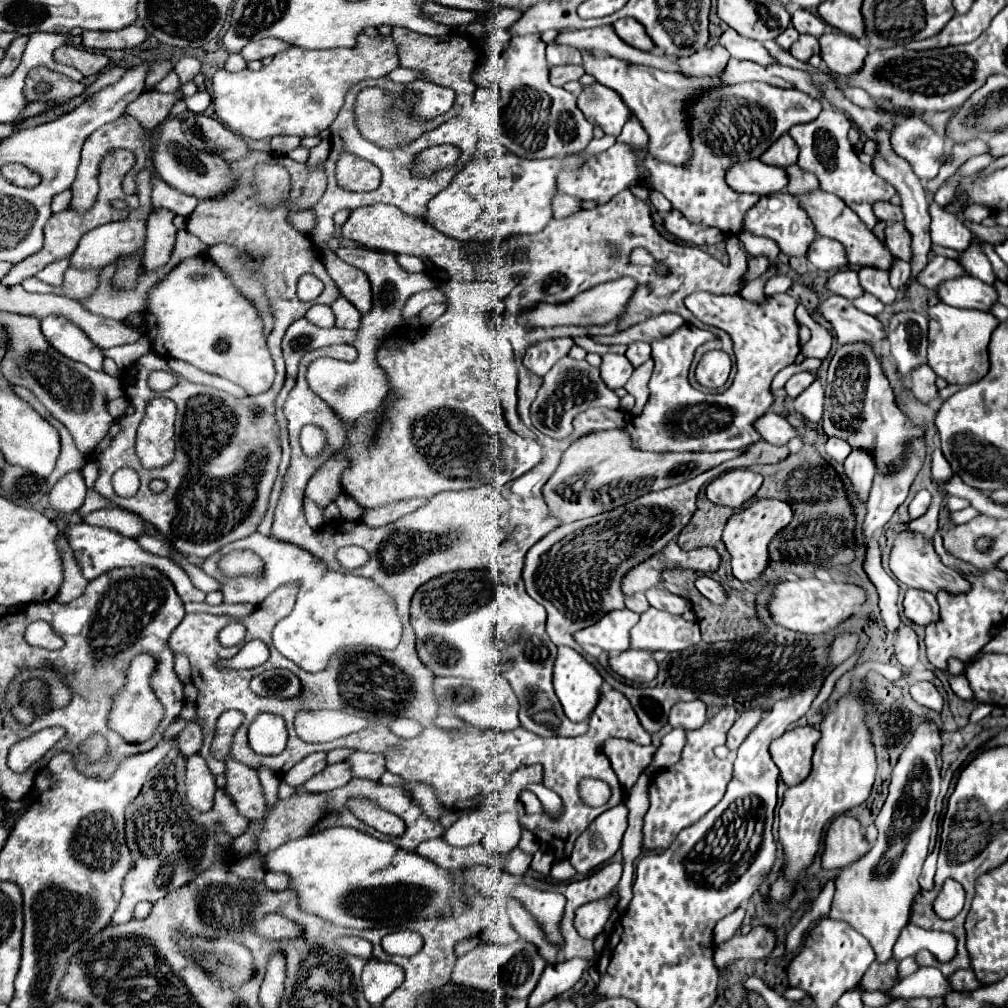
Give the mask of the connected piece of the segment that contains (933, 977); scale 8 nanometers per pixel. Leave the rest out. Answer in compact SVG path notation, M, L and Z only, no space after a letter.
M919 968L915 974L899 980L899 984L895 984L895 988L887 990L885 994L895 1000L909 1000L919 997L945 997L949 992L951 986L937 968Z

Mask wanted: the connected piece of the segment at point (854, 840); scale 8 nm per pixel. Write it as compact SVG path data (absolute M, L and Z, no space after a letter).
M839 816L831 822L825 840L823 852L823 868L827 870L841 870L843 866L853 864L861 856L867 854L869 842L861 830L861 824L853 816Z

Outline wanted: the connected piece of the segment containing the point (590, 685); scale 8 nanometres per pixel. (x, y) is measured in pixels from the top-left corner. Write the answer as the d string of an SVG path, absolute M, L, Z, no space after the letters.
M559 648L553 686L569 720L587 722L601 696L603 678L575 650Z

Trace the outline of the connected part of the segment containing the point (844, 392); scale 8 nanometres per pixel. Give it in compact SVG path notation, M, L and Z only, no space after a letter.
M853 342L839 346L837 352L831 358L829 372L827 372L827 384L825 384L825 412L823 412L823 430L827 436L841 436L849 440L853 446L871 448L875 452L877 470L887 464L887 460L895 460L899 452L903 452L903 444L907 444L907 436L915 436L915 432L923 432L919 426L913 426L907 422L907 416L897 408L893 390L889 386L889 380L883 374L881 362L875 356L873 348L865 342Z

